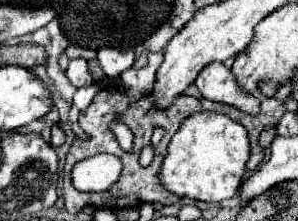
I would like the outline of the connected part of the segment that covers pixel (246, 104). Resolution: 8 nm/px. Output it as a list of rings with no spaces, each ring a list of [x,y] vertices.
[[[215,62],[215,64],[209,64],[207,68],[203,68],[203,72],[199,72],[195,84],[197,84],[199,92],[203,94],[203,98],[207,98],[207,100],[225,102],[225,104],[237,106],[249,114],[259,112],[259,100],[251,98],[245,92],[239,92],[231,70],[225,68],[221,62]]]

